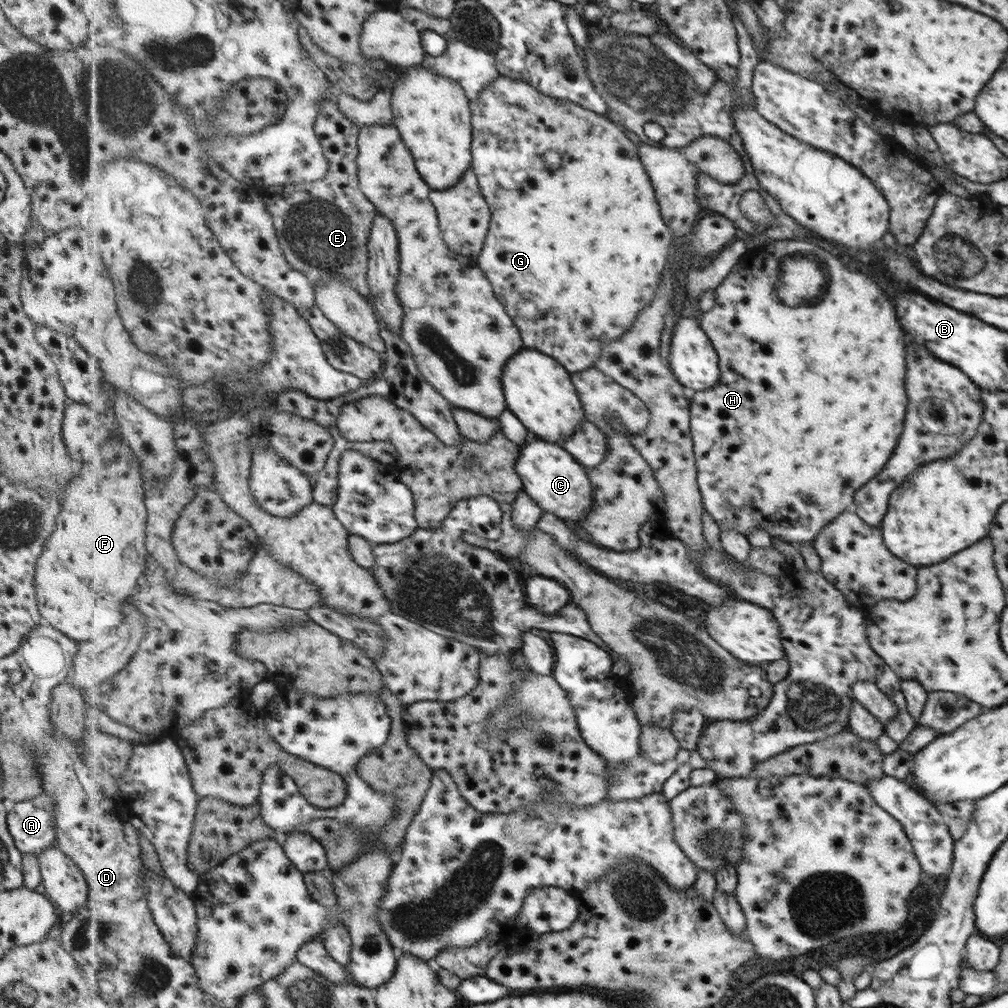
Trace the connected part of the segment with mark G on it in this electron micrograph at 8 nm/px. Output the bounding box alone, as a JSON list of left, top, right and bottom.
[471,76,677,373]

